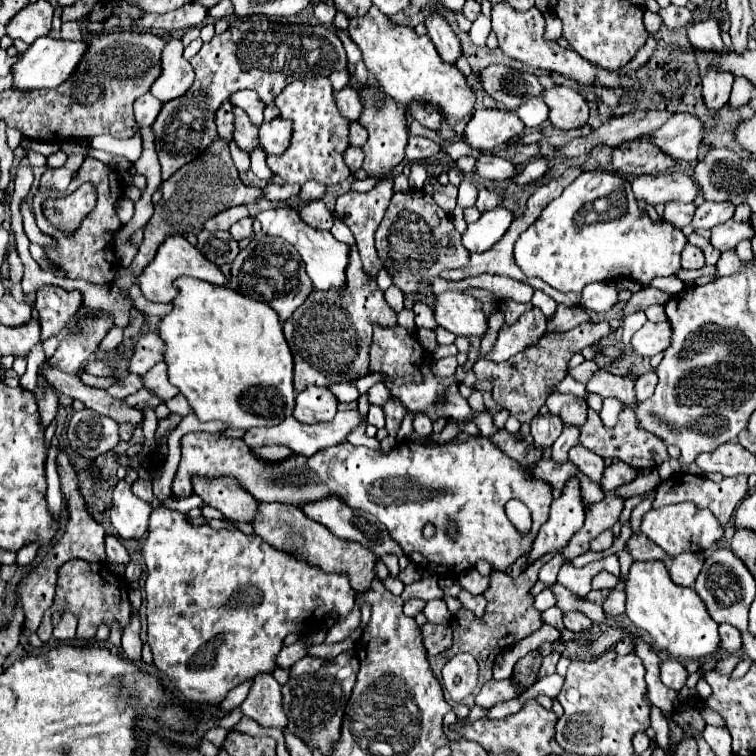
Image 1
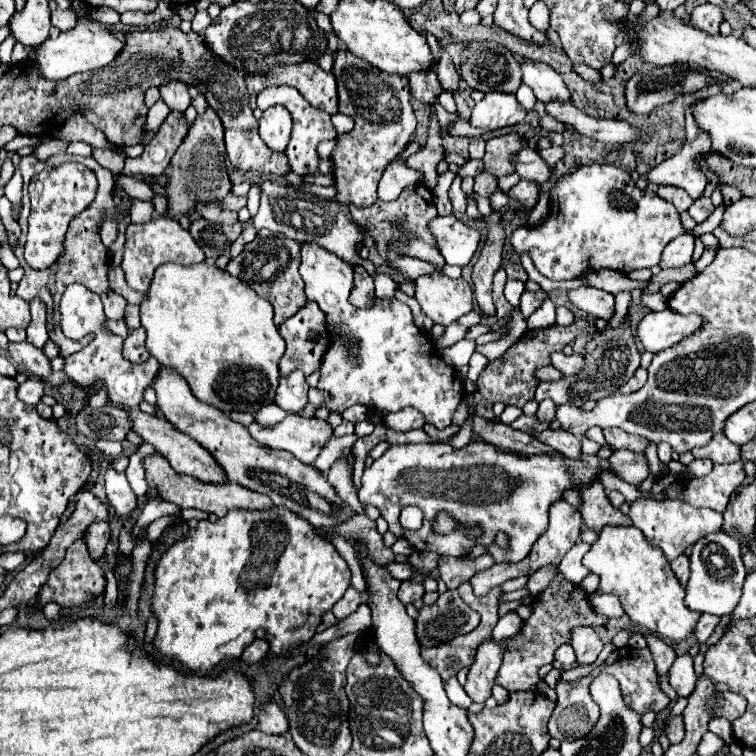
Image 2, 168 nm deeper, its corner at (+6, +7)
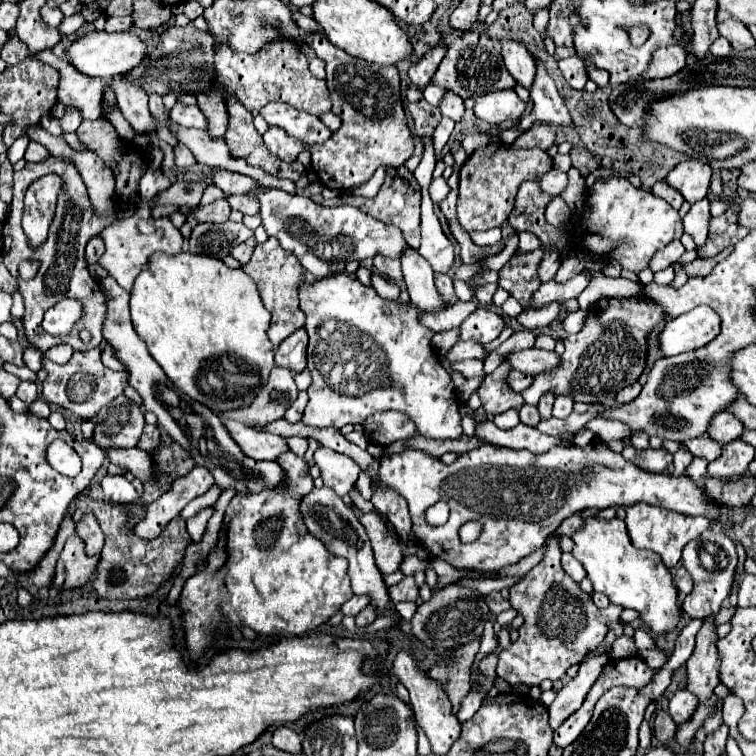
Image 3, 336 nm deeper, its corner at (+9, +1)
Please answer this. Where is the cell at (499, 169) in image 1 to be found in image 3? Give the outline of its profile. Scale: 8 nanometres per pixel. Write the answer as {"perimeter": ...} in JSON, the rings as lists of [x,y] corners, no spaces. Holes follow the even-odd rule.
{"perimeter":[[[556,168],[550,170],[550,174],[546,174],[546,178],[540,178],[538,184],[542,186],[542,190],[546,190],[550,196],[558,196],[564,192],[564,188],[568,186],[568,174],[558,172]]]}

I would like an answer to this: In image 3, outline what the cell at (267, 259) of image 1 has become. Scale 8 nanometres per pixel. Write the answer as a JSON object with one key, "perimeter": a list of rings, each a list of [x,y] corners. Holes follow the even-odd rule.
{"perimeter":[[[268,238],[264,244],[258,244],[250,262],[244,266],[244,272],[254,278],[258,290],[260,290],[260,296],[262,296],[262,302],[266,306],[266,310],[272,314],[272,326],[268,330],[268,336],[270,336],[270,342],[274,348],[280,346],[282,340],[286,340],[290,334],[294,334],[298,328],[304,326],[304,314],[302,310],[298,308],[298,288],[302,282],[308,282],[312,284],[314,282],[314,276],[308,274],[308,270],[302,268],[302,264],[298,262],[298,258],[294,258],[294,254],[286,252],[276,238]]]}

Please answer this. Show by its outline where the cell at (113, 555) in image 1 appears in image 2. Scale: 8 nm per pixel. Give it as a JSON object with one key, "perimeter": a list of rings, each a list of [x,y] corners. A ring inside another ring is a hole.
{"perimeter":[[[93,522],[87,528],[87,550],[97,560],[103,556],[105,546],[109,542],[109,524],[107,522]]]}

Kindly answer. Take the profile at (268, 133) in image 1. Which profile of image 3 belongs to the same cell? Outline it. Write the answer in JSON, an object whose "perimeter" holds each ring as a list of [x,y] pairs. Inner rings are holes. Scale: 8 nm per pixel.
{"perimeter":[[[322,32],[306,34],[306,44],[326,62],[326,84],[332,96],[332,112],[340,116],[342,126],[320,144],[306,144],[272,126],[264,134],[266,148],[284,162],[292,162],[296,160],[296,154],[308,150],[318,180],[332,188],[360,186],[370,180],[378,166],[402,166],[412,156],[414,140],[402,110],[400,76],[396,66],[378,66],[354,58],[330,44]]]}

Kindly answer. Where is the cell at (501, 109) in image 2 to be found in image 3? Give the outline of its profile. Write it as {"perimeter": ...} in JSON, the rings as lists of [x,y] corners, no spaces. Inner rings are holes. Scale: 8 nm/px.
{"perimeter":[[[498,90],[476,98],[474,114],[490,124],[502,124],[506,120],[518,122],[524,112],[524,106],[526,104],[518,98],[514,90]]]}

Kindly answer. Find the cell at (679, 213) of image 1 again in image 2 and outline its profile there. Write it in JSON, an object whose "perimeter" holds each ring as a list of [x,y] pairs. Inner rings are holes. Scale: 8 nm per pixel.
{"perimeter":[[[659,186],[657,194],[659,194],[663,200],[671,202],[671,204],[677,208],[677,212],[679,212],[679,214],[681,214],[681,212],[685,212],[685,210],[693,204],[693,198],[691,198],[685,190],[675,188],[675,186]]]}

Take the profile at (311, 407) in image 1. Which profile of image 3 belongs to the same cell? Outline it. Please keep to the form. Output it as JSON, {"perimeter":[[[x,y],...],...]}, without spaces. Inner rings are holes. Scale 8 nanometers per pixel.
{"perimeter":[[[274,366],[268,382],[256,394],[256,398],[252,400],[250,406],[224,412],[222,416],[230,418],[230,420],[238,420],[250,428],[262,428],[278,418],[284,418],[284,412],[290,408],[296,394],[298,394],[298,390],[296,390],[292,372],[286,368]]]}

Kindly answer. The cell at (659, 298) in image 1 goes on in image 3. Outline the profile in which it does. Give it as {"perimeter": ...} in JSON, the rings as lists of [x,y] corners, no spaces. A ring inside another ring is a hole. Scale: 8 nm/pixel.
{"perimeter":[[[728,246],[724,252],[720,252],[720,254],[718,254],[718,256],[714,256],[714,258],[694,260],[694,262],[690,262],[690,264],[676,266],[676,270],[678,270],[678,268],[684,268],[684,270],[688,272],[688,276],[690,276],[690,278],[694,278],[694,276],[706,276],[706,274],[710,274],[710,272],[712,272],[712,268],[714,268],[718,262],[722,262],[726,256],[730,256],[730,254],[732,254],[732,250],[734,250],[734,246]]]}

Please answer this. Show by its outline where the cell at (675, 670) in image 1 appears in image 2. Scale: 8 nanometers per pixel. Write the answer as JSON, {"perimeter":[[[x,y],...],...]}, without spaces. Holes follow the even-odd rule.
{"perimeter":[[[689,654],[677,656],[669,668],[669,684],[679,696],[689,696],[695,688],[695,672],[693,672],[693,658]]]}

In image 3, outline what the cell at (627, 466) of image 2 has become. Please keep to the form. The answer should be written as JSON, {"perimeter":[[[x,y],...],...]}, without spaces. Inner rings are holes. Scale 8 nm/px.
{"perimeter":[[[626,446],[622,450],[622,456],[636,466],[642,466],[644,470],[654,470],[654,472],[664,472],[672,464],[672,454],[668,454],[664,448],[646,448],[646,450],[636,450],[634,446]]]}

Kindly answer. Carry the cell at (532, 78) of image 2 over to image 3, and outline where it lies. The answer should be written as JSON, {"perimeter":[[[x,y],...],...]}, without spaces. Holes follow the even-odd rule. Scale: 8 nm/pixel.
{"perimeter":[[[498,40],[498,42],[502,46],[502,58],[504,58],[508,72],[514,76],[516,82],[520,82],[528,88],[530,80],[534,78],[534,70],[536,70],[534,58],[522,44],[518,44],[514,40]]]}

